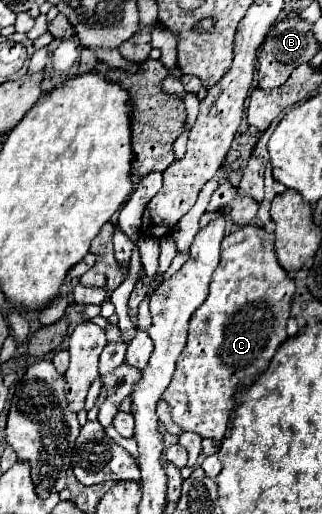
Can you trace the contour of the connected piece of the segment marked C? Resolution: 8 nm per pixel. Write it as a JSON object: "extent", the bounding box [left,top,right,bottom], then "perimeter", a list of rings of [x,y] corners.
{"extent":[163,224,295,442],"perimeter":[[[247,224],[223,238],[221,260],[217,270],[213,272],[213,278],[209,284],[209,296],[193,312],[189,320],[187,346],[177,358],[173,380],[167,392],[163,394],[163,400],[169,404],[173,420],[183,430],[195,432],[201,438],[213,438],[217,442],[223,438],[229,424],[231,408],[235,406],[233,396],[241,392],[243,386],[251,386],[251,382],[255,382],[255,378],[267,370],[277,348],[281,346],[281,342],[287,340],[285,324],[289,318],[289,304],[293,294],[295,294],[293,280],[289,280],[285,270],[277,264],[275,250],[273,250],[273,234],[265,232],[259,226]]]}

